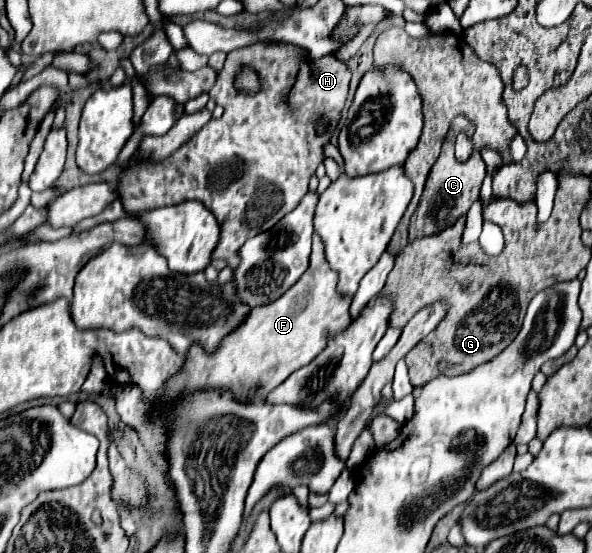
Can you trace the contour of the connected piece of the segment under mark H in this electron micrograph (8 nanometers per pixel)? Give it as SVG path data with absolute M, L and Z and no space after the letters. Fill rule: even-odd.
M252 45L228 53L222 73L218 75L209 96L224 107L220 119L210 119L200 131L194 133L180 149L162 161L130 161L118 175L118 189L122 195L124 209L130 215L140 215L156 207L164 207L196 199L212 211L220 223L222 239L214 251L214 257L226 259L232 269L240 263L240 247L256 233L272 229L280 219L290 213L308 191L310 177L316 167L324 161L324 145L332 139L338 129L340 115L348 97L350 69L336 55L326 55L312 61L306 49L292 45ZM252 67L260 77L260 91L248 95L234 87L234 77L244 69Z

